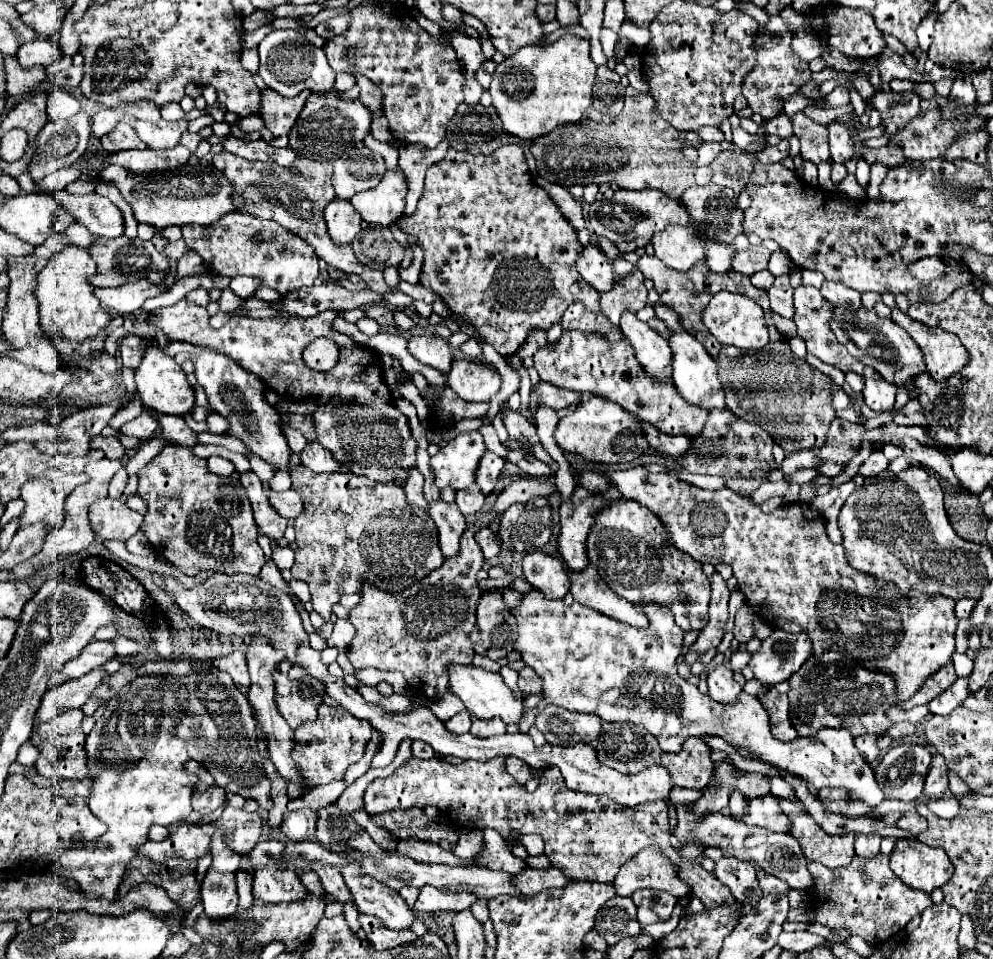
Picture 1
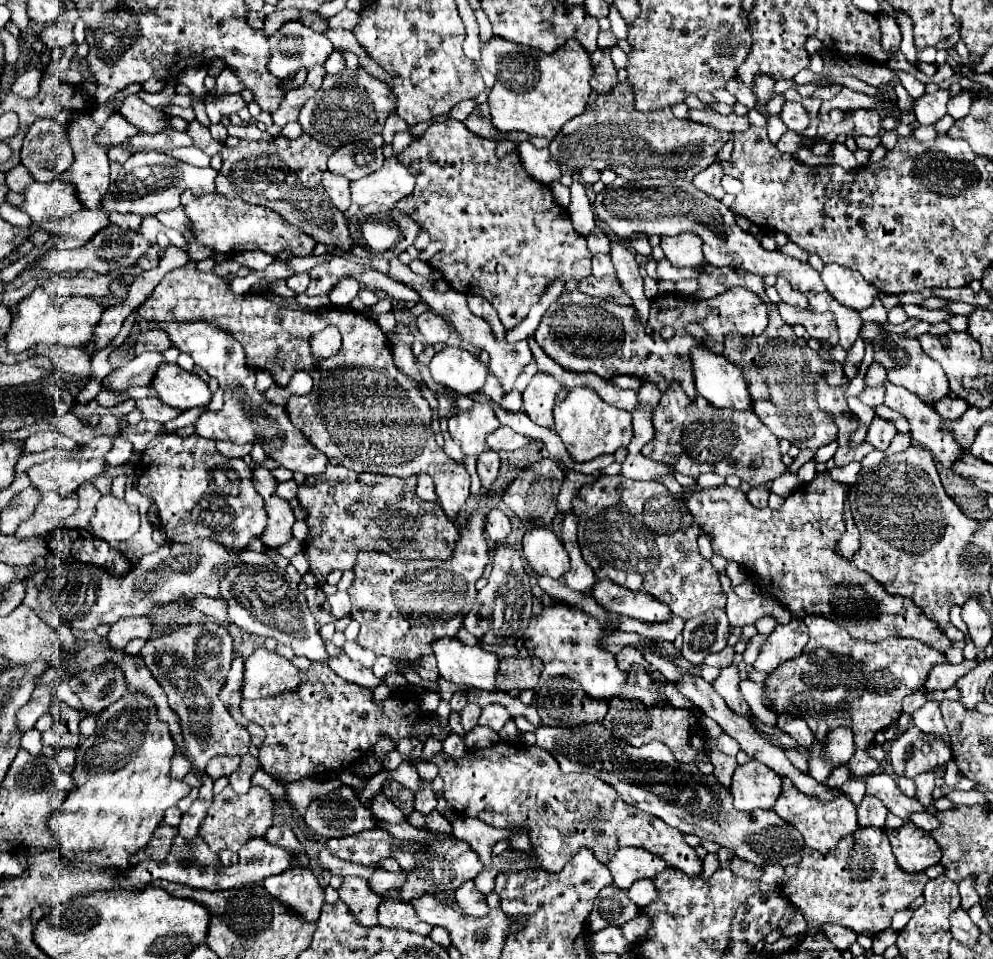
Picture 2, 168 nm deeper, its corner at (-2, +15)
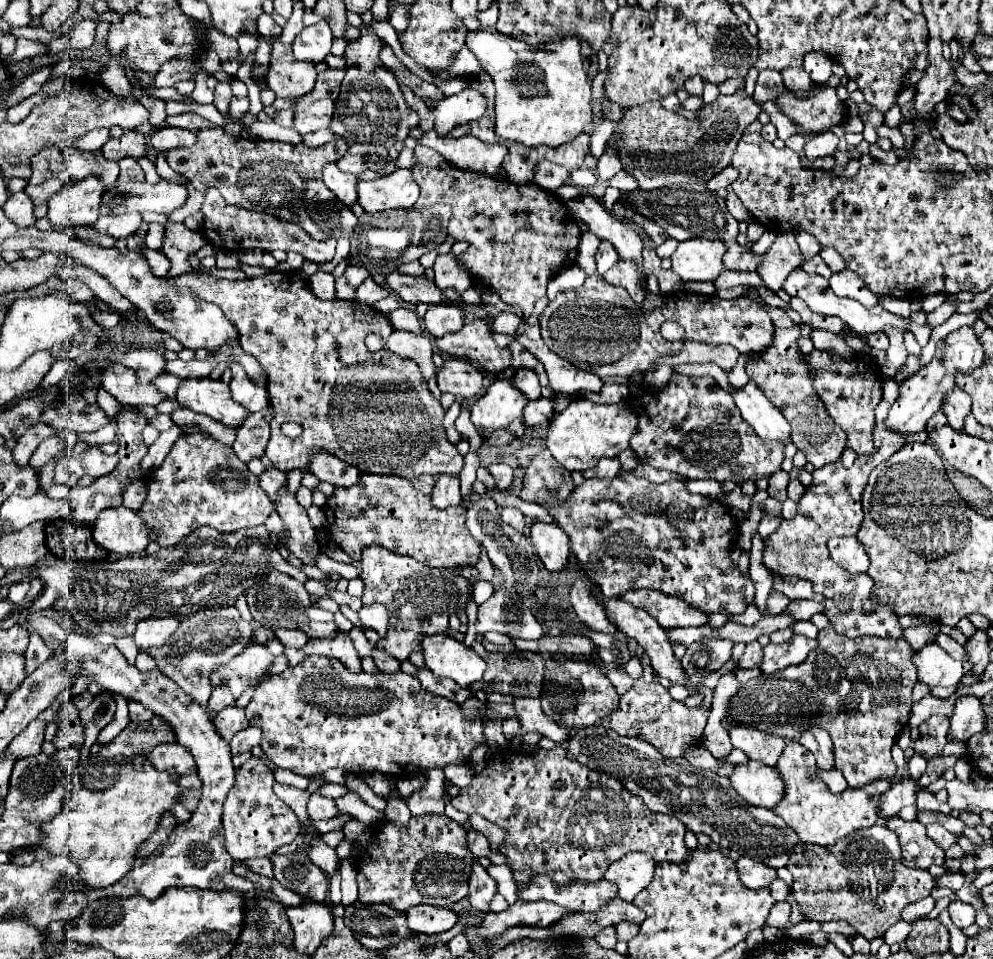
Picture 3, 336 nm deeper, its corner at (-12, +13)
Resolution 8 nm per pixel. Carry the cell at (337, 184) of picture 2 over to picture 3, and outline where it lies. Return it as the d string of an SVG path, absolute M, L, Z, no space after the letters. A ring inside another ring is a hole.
M335 162L325 164L323 182L335 194L335 198L339 202L343 202L345 206L351 206L353 202L357 202L357 188L355 188L357 178L353 178L353 174L349 174L349 172L339 170Z

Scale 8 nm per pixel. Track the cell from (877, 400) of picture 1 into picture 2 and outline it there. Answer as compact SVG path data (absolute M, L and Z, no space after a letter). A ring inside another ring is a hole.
M885 380L883 388L885 388L883 404L907 418L913 440L929 448L933 456L941 460L941 464L951 466L951 462L961 452L961 446L953 440L951 432L943 432L939 428L943 422L941 416L929 404L919 400L919 396L915 396L903 386L895 386L889 380Z

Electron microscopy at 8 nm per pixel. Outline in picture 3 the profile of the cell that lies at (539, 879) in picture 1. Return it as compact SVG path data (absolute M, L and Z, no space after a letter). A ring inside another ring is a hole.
M445 814L411 816L407 824L385 820L375 832L375 842L357 850L357 884L359 900L363 904L387 904L405 912L417 904L453 906L463 900L469 878L469 864L473 862L467 850L465 830Z

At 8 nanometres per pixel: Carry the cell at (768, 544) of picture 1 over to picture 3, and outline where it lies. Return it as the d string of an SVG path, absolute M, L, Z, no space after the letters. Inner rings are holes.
M883 380L883 400L875 410L875 452L857 456L851 468L845 468L841 462L833 462L821 470L813 472L813 482L807 486L807 492L797 504L797 514L791 520L783 520L773 536L765 540L765 552L763 552L763 564L773 574L795 574L799 578L807 578L817 592L823 592L827 596L825 602L825 614L829 618L837 616L839 604L841 604L841 620L833 624L835 630L843 630L841 634L847 634L849 638L857 638L863 634L873 634L881 638L901 638L901 626L897 620L897 614L889 610L889 606L877 606L869 598L873 580L867 574L851 576L841 566L837 566L827 550L827 540L831 536L853 536L857 534L861 522L863 522L863 510L861 510L861 494L867 486L867 478L871 470L887 460L891 454L901 450L905 446L907 434L895 432L885 426L885 418L893 402L899 398L899 386L893 380Z

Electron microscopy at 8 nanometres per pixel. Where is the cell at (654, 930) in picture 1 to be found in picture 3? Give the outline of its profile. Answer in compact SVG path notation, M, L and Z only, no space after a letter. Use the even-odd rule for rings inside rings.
M621 924L621 926L615 926L615 932L617 932L617 938L619 940L623 940L623 942L629 942L631 938L635 938L637 936L637 930L639 930L639 926L629 926L629 924Z

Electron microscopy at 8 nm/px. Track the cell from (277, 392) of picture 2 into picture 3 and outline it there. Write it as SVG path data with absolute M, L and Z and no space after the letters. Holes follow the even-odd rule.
M269 408L259 410L263 414L249 414L249 420L245 420L245 426L237 430L237 440L233 444L235 454L243 460L249 462L251 458L261 458L269 440Z

